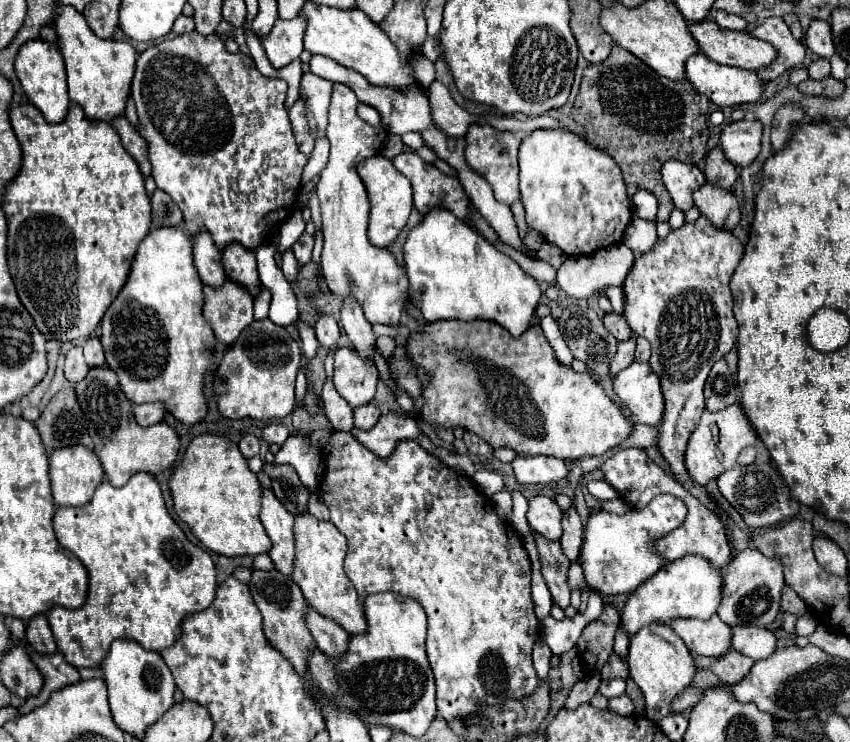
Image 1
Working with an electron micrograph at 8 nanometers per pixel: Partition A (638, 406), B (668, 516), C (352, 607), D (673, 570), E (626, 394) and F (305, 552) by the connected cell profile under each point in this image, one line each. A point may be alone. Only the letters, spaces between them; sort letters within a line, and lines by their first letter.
A E
B
C F
D

